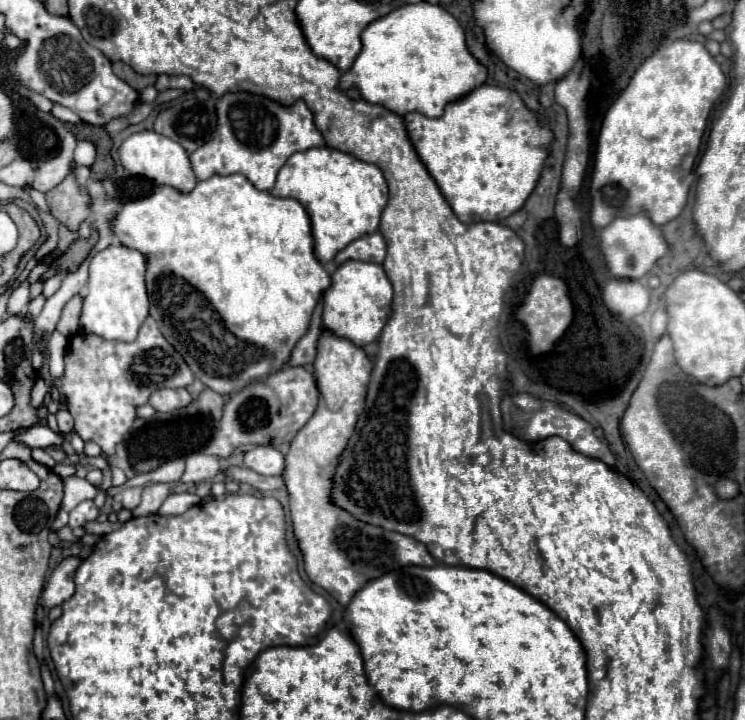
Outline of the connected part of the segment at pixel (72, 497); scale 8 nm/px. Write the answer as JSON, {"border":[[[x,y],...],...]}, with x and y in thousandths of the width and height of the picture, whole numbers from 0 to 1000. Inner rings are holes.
{"border":[[[91,661],[83,669],[86,688],[82,706],[91,713],[107,700],[107,697],[125,694],[126,686],[132,681],[129,675],[118,672],[113,664],[105,664],[105,661]]]}

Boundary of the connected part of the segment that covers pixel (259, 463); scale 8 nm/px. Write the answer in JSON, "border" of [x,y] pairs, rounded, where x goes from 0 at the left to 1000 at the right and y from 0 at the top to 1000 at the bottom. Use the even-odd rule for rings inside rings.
{"border":[[[344,619],[328,631],[328,644],[354,661],[370,661],[381,656],[381,631],[365,619]]]}

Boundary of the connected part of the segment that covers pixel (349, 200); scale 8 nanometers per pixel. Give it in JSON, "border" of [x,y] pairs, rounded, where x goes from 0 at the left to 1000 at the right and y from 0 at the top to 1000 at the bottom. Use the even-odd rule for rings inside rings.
{"border":[[[440,203],[392,214],[376,233],[362,269],[397,275],[411,289],[419,311],[421,353],[430,367],[446,364],[472,333],[505,322],[521,281],[521,258],[507,231]]]}

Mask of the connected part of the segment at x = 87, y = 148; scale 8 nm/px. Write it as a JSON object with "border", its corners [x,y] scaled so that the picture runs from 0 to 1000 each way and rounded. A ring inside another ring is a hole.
{"border":[[[105,197],[99,208],[99,228],[102,231],[121,231],[129,222],[129,206],[123,197]]]}

